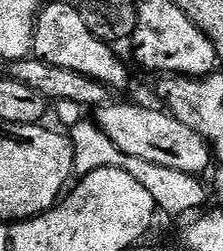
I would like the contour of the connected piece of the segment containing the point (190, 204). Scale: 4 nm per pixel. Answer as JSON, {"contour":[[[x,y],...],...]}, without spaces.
{"contour":[[[96,121],[75,123],[73,131],[68,131],[67,137],[73,144],[73,165],[78,175],[84,176],[99,168],[117,166],[120,170],[125,170],[131,176],[135,176],[135,180],[139,180],[139,184],[143,184],[143,188],[147,188],[147,192],[151,192],[157,209],[162,215],[164,213],[190,213],[189,215],[192,215],[204,207],[201,205],[205,202],[205,194],[207,198],[207,186],[206,183],[205,186],[201,183],[202,179],[198,175],[179,172],[175,168],[167,168],[159,164],[151,164],[147,160],[127,156],[127,152],[119,152],[119,148],[115,148],[115,144],[111,144],[111,136],[107,136],[107,132],[100,130]]]}

